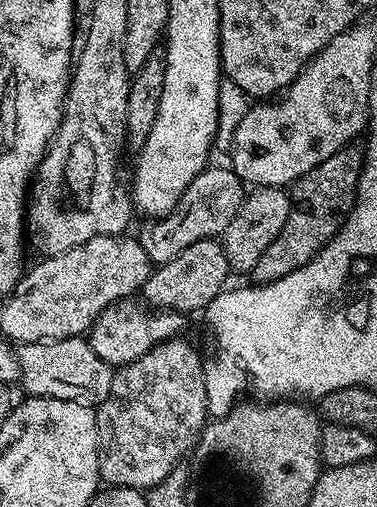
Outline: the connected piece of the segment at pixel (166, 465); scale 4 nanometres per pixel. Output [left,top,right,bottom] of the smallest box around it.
[99,339,209,490]

